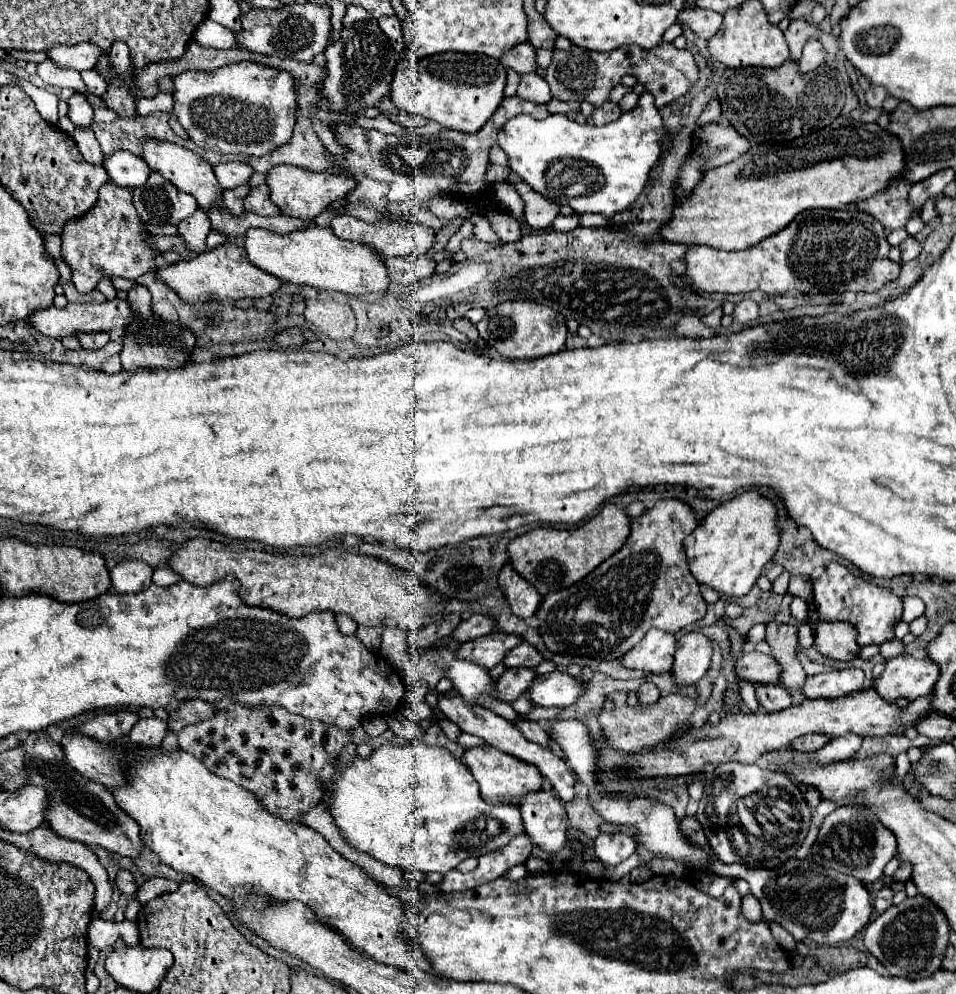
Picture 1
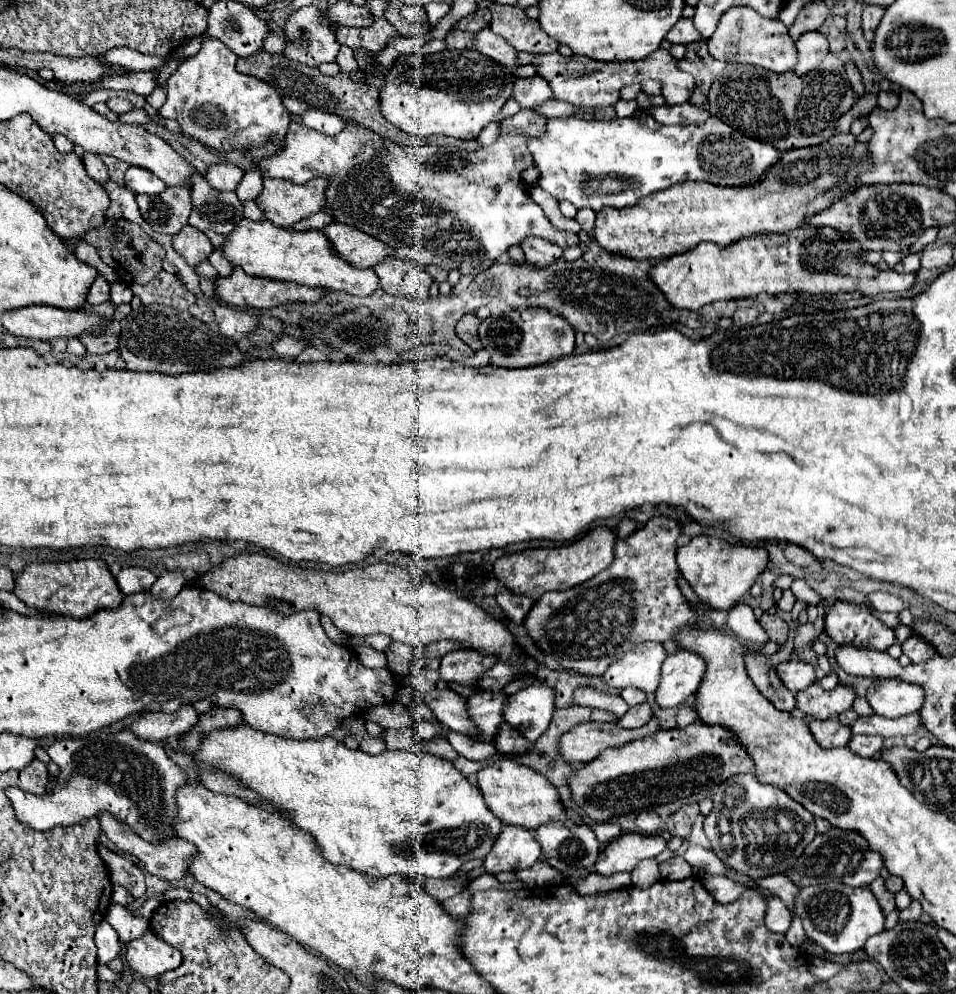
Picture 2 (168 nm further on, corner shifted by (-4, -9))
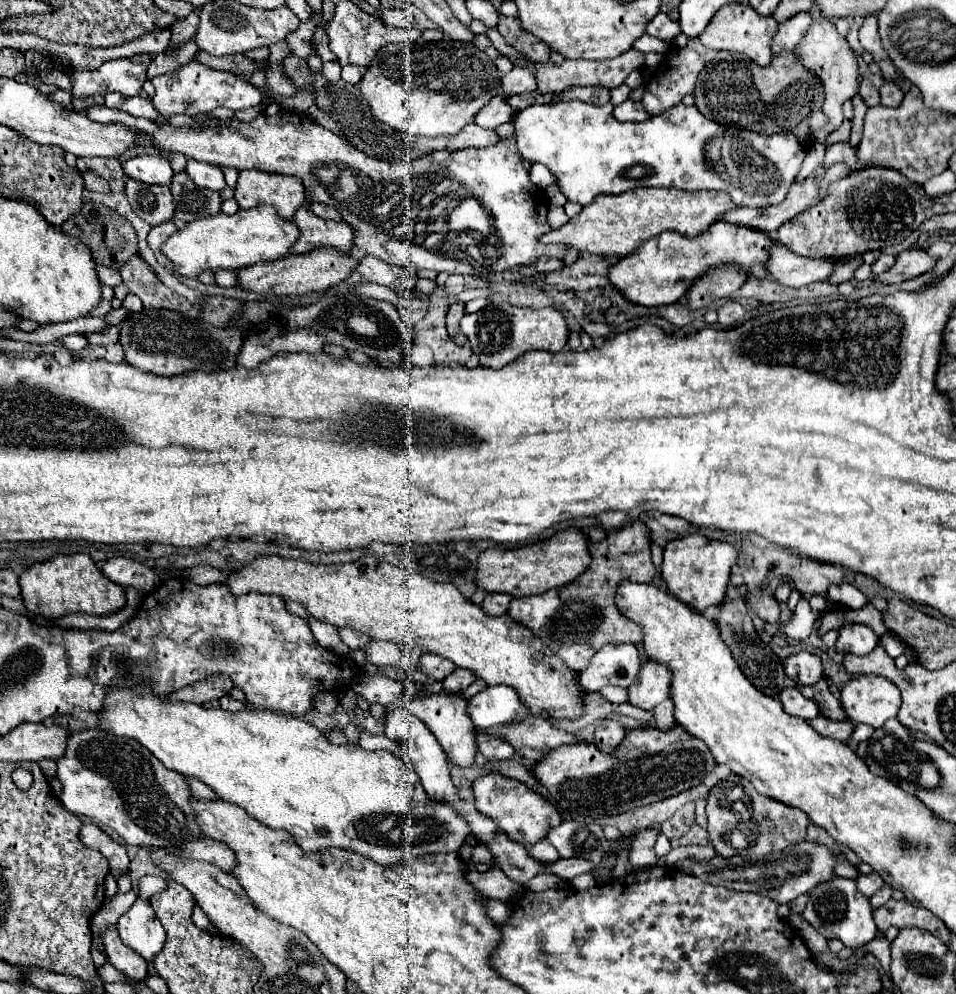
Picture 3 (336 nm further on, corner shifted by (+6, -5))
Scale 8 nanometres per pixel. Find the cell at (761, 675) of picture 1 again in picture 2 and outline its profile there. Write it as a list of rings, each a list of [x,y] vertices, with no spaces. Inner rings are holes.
[[[790,659],[786,663],[776,665],[776,673],[778,673],[780,681],[786,685],[786,689],[792,693],[802,691],[802,689],[806,689],[806,685],[812,685],[816,681],[812,665],[798,661],[798,659]]]

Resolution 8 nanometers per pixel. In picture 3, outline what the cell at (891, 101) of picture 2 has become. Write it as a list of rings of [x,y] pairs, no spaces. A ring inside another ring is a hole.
[[[884,83],[880,87],[880,97],[882,97],[882,105],[898,107],[902,103],[902,99],[904,99],[904,91],[894,83]]]

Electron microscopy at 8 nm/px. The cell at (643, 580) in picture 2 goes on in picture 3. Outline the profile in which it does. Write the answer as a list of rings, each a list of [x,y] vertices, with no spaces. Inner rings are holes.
[[[632,523],[618,531],[608,531],[606,539],[590,543],[592,563],[590,567],[576,577],[576,581],[550,589],[534,597],[518,597],[510,603],[508,615],[514,621],[526,625],[536,637],[540,637],[552,651],[568,663],[572,671],[582,671],[588,665],[592,653],[608,643],[640,643],[640,629],[618,613],[612,593],[616,585],[624,579],[636,583],[650,583],[656,569],[650,559],[650,531],[644,523]]]

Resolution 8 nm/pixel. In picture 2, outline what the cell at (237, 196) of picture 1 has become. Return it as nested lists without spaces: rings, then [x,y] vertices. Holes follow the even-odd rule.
[[[194,177],[192,213],[188,223],[200,231],[216,231],[222,235],[232,233],[244,219],[242,201],[236,193],[222,193],[208,185],[204,177]]]

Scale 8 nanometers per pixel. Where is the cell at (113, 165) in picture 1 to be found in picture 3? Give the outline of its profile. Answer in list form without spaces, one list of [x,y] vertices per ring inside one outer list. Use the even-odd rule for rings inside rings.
[[[138,155],[124,163],[124,173],[128,177],[138,177],[148,185],[170,185],[174,175],[170,161],[162,155]]]

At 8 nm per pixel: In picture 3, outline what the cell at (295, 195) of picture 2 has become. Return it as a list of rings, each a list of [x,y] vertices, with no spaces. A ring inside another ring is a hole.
[[[240,171],[234,199],[240,209],[272,205],[280,217],[292,219],[292,213],[306,201],[304,185],[298,177],[276,175],[266,171]]]

